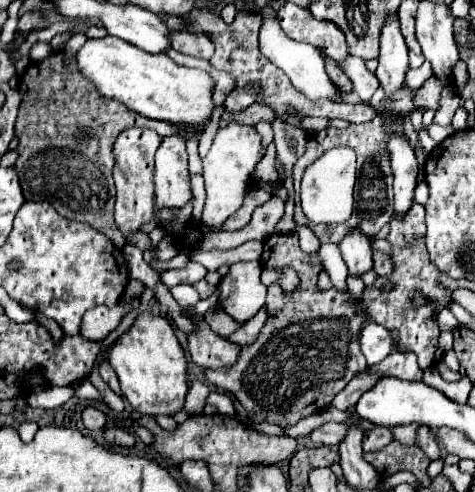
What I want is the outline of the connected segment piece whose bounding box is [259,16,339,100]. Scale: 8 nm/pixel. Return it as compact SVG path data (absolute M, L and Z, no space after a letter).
M263 16L263 26L259 30L259 48L261 48L261 54L267 56L269 62L273 62L277 68L281 68L289 76L293 86L299 92L303 92L307 98L317 100L317 98L339 96L339 92L335 90L335 86L327 78L327 72L325 72L325 66L323 66L319 50L315 46L307 44L307 42L295 42L293 38L289 38L281 30L279 22L273 16Z

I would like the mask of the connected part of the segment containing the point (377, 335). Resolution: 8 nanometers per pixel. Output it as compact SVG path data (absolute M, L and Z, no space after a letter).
M365 322L363 324L359 340L361 340L361 350L367 358L367 366L377 366L393 350L391 332L387 328L375 324L375 322Z

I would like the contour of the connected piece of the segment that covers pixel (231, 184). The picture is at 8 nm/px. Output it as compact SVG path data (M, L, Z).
M229 122L215 134L213 146L203 158L203 178L207 186L207 202L203 210L203 226L209 230L219 230L225 220L241 208L245 190L253 184L253 172L261 162L265 148L261 146L261 136L255 126Z

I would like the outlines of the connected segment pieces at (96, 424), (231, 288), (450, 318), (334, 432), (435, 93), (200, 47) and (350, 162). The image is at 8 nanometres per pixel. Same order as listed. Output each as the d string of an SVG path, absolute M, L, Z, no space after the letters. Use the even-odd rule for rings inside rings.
M87 408L83 412L83 424L87 430L97 430L97 428L103 428L107 422L107 418L103 416L103 412L99 410L93 410L93 408Z
M237 262L221 280L221 308L233 320L251 320L265 304L267 288L259 280L259 262Z
M443 310L441 314L439 314L439 328L441 328L441 332L445 332L445 330L455 330L457 328L457 318L451 314L451 310Z
M329 422L329 424L323 424L319 428L315 428L309 438L319 446L335 446L339 444L347 434L347 426L345 424L335 424L335 422Z
M429 78L423 82L421 88L413 90L413 102L415 102L415 110L417 108L431 108L437 110L439 108L439 94L443 90L443 84L439 84L437 78Z
M171 32L173 48L181 54L189 54L195 58L209 60L213 56L213 42L203 34L191 34L191 32Z
M349 146L331 148L307 166L301 182L301 206L313 224L341 224L347 222L353 212L353 188L355 188L355 152Z

